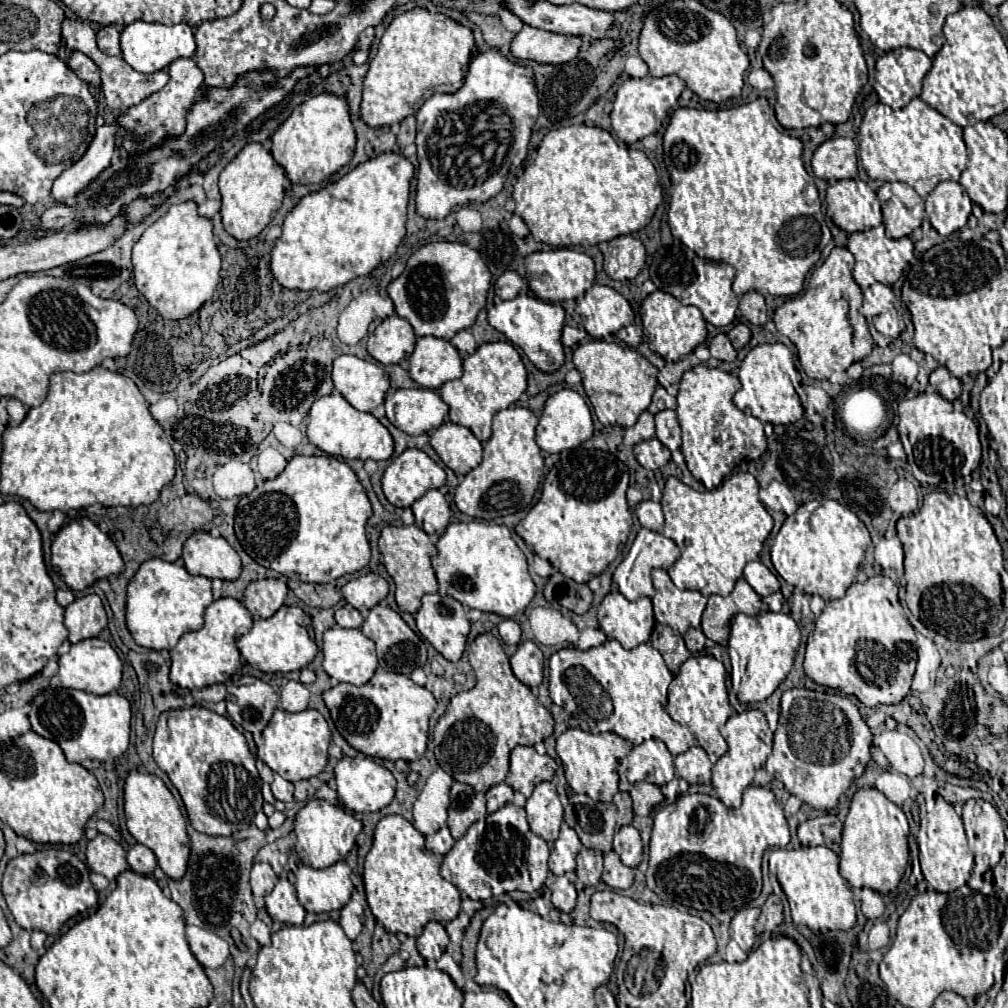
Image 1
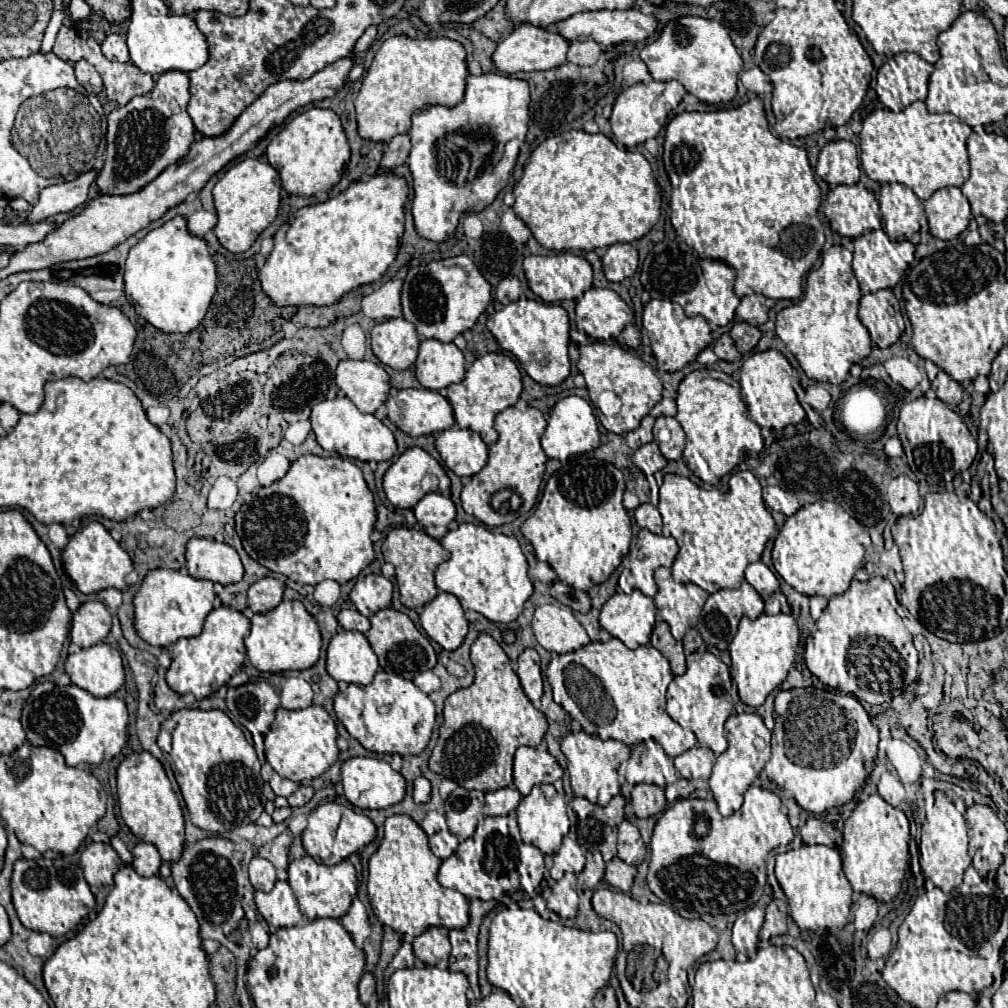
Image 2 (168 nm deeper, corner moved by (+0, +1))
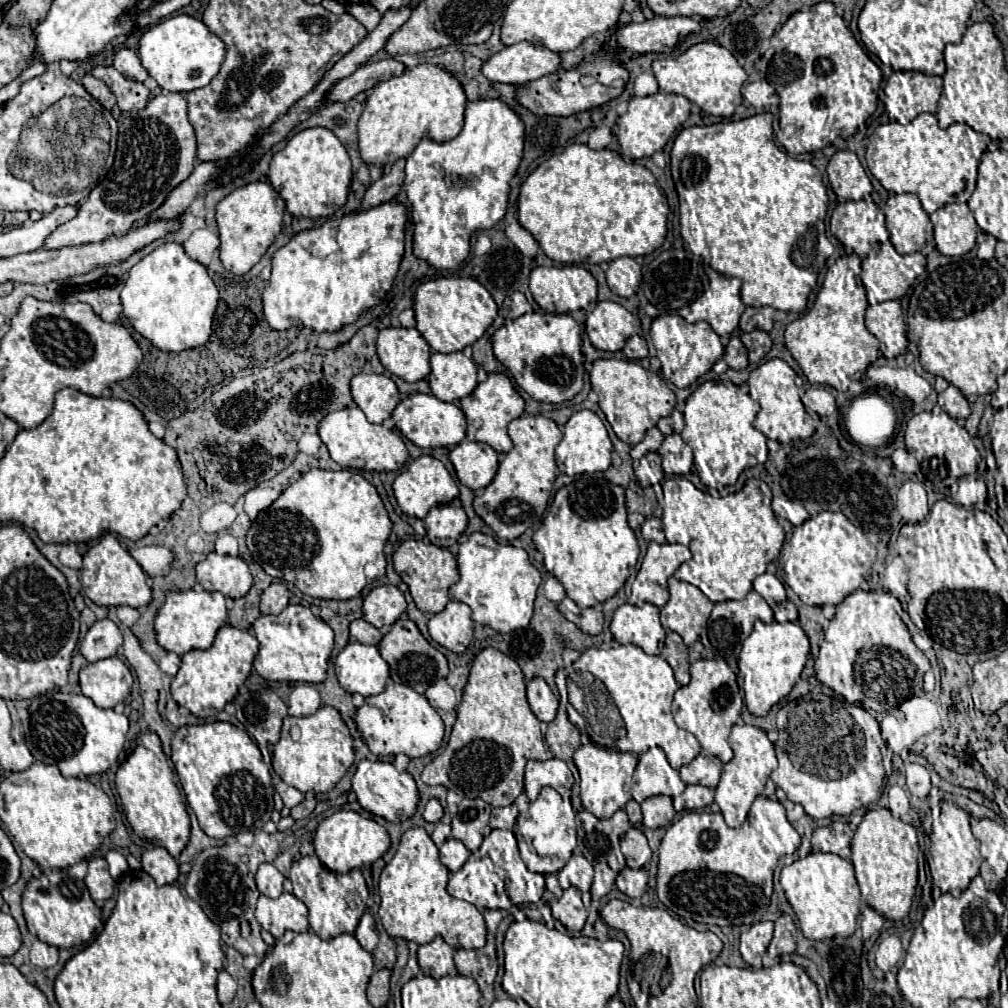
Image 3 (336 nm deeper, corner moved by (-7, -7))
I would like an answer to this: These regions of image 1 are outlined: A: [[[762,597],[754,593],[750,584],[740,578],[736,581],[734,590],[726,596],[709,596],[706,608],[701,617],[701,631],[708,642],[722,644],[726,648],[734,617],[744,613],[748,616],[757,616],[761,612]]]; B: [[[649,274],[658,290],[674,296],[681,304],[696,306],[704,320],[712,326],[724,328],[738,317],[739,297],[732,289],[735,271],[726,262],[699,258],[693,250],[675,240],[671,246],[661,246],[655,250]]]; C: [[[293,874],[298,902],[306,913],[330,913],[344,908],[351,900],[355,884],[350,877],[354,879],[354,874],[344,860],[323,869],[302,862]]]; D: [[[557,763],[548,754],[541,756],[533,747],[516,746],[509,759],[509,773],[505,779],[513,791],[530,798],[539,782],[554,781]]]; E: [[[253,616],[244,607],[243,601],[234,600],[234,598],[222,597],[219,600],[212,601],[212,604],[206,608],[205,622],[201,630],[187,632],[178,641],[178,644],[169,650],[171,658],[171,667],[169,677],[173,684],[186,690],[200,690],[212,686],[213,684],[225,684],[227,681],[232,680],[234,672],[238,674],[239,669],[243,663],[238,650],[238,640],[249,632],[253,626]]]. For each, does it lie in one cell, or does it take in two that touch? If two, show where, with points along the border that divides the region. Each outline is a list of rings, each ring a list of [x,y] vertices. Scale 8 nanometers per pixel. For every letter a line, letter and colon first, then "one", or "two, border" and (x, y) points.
A: one
B: one
C: one
D: one
E: one

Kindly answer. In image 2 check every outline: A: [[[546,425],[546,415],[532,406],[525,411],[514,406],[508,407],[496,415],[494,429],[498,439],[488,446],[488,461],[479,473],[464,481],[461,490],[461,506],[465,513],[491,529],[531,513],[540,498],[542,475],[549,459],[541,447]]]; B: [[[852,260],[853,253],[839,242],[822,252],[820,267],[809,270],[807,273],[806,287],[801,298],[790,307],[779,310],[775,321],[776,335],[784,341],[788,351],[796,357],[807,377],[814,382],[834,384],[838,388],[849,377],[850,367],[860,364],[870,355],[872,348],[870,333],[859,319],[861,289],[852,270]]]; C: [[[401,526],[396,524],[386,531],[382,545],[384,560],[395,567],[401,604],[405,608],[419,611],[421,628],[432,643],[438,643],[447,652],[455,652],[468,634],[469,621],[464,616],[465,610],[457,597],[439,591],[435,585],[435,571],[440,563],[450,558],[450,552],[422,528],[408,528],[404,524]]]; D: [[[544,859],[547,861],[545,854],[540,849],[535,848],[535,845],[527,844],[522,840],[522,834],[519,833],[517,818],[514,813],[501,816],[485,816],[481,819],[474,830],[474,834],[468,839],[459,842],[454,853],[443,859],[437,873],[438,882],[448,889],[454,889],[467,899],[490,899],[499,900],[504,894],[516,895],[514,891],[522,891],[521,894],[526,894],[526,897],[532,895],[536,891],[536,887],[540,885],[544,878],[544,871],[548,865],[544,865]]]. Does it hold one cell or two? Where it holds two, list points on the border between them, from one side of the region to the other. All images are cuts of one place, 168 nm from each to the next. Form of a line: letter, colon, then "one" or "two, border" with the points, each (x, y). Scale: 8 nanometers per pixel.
A: one
B: one
C: two, border (439, 591), (429, 601), (419, 611)
D: one

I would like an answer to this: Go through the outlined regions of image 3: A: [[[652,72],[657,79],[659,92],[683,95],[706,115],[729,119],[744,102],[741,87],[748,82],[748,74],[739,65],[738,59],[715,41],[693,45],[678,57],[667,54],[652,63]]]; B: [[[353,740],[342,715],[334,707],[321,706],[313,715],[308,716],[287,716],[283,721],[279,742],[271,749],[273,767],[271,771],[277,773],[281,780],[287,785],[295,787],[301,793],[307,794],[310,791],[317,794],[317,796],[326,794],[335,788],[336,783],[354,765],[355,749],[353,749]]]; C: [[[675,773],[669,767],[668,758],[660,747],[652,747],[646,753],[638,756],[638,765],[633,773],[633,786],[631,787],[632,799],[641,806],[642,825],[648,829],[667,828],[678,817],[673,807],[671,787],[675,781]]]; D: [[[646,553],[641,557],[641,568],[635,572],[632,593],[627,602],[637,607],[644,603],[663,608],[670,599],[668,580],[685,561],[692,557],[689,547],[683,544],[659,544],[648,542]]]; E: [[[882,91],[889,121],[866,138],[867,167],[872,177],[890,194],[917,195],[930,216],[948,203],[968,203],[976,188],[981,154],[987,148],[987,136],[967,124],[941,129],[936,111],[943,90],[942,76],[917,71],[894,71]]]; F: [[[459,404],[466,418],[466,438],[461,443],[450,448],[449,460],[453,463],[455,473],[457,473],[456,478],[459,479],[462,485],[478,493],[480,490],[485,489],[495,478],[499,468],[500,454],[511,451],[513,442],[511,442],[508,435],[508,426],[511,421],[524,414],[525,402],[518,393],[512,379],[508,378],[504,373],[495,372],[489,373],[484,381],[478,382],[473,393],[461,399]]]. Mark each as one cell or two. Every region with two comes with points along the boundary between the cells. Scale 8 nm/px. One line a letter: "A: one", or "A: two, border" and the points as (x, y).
A: one
B: one
C: two, border (667, 795), (657, 794), (655, 796), (648, 796), (640, 804)
D: one
E: two, border (935, 114), (921, 112), (905, 124), (889, 121)
F: two, border (466, 438), (486, 442), (500, 453)

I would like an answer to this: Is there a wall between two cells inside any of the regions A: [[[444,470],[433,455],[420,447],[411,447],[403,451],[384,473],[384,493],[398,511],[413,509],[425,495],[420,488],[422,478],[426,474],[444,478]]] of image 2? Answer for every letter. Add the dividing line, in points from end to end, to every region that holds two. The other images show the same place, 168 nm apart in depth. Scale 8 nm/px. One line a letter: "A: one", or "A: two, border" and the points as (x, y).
A: one

